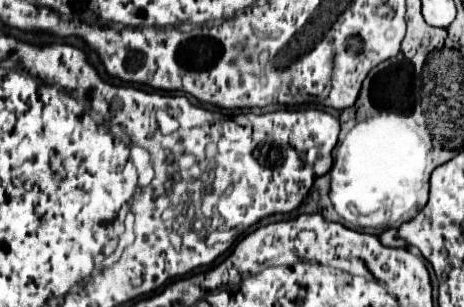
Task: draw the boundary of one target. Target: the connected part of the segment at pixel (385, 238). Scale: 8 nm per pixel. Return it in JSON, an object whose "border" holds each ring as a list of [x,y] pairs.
{"border":[[[387,229],[380,236],[383,245],[394,248],[406,248],[407,243],[404,239],[397,237],[397,229]]]}

